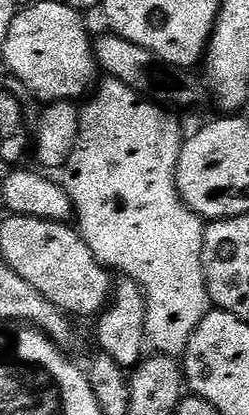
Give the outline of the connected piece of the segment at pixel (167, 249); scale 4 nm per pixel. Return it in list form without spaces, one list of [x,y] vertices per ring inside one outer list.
[[[105,77],[103,81],[95,87],[94,93],[83,103],[80,112],[78,144],[74,148],[70,160],[64,165],[62,185],[72,201],[75,221],[80,221],[78,229],[80,235],[84,237],[84,243],[88,245],[89,255],[97,263],[107,267],[109,271],[117,270],[120,276],[123,276],[127,281],[133,282],[135,286],[140,288],[140,293],[144,296],[144,336],[147,345],[151,349],[153,346],[156,349],[153,351],[157,355],[179,359],[186,352],[186,348],[190,344],[190,336],[194,336],[194,328],[198,328],[198,324],[208,315],[210,309],[208,289],[204,286],[204,275],[200,268],[200,253],[204,243],[206,222],[205,219],[194,213],[184,203],[184,199],[180,197],[180,189],[176,187],[176,165],[180,159],[180,148],[184,145],[186,138],[185,135],[180,135],[180,122],[175,118],[177,115],[169,112],[161,103],[144,97],[143,94],[139,94],[134,88],[130,88],[127,84],[121,82],[119,78]]]

